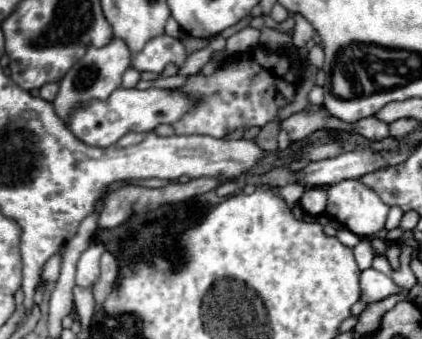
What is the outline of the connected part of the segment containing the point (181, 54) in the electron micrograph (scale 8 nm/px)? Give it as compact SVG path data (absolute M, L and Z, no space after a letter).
M164 34L160 38L152 38L152 42L148 42L140 52L132 54L130 66L138 72L162 74L168 64L182 68L186 60L188 60L188 52L184 44Z

